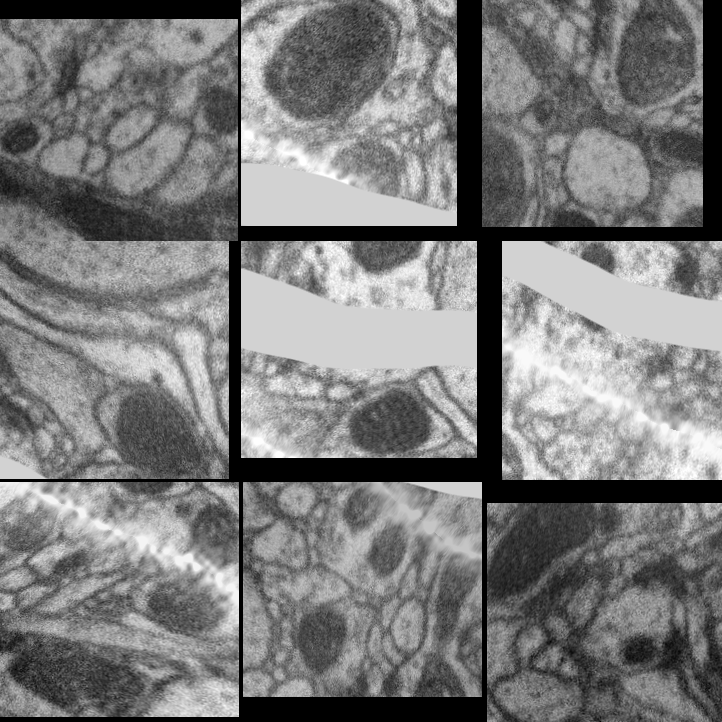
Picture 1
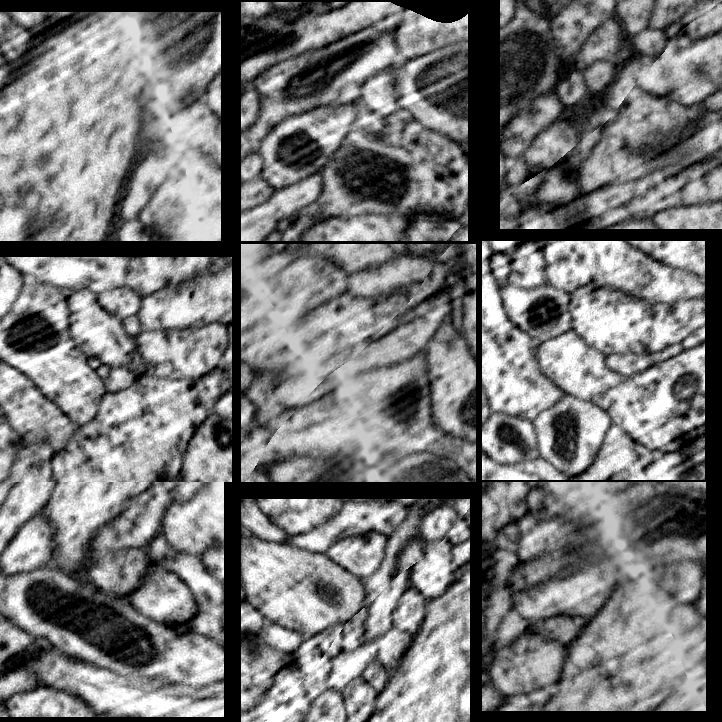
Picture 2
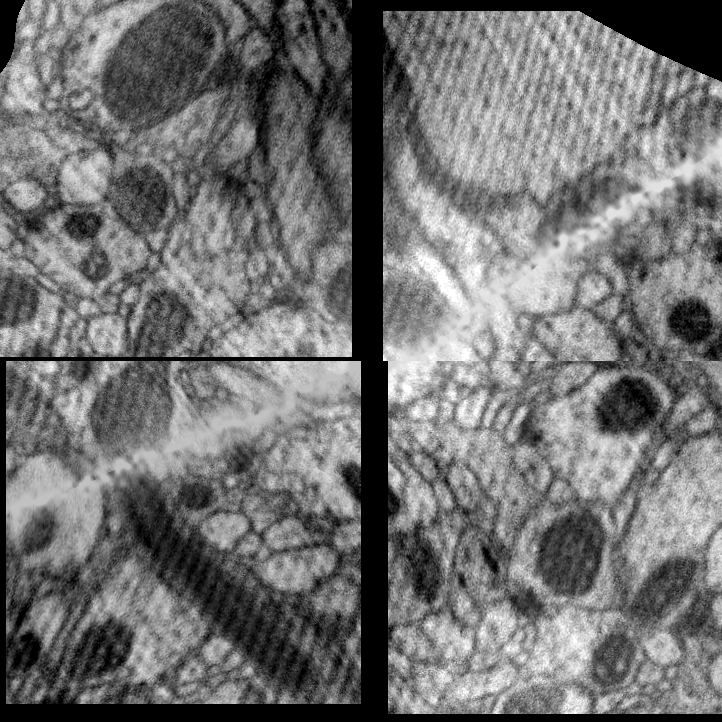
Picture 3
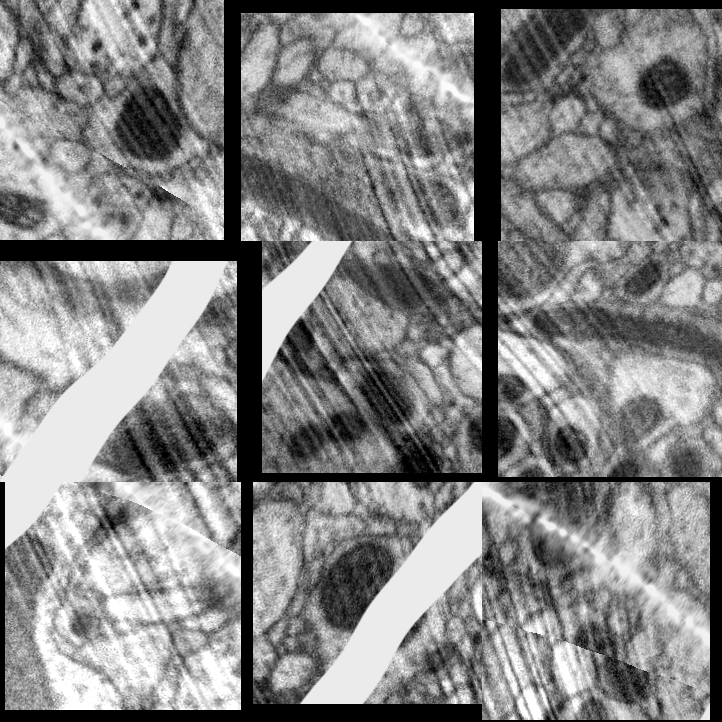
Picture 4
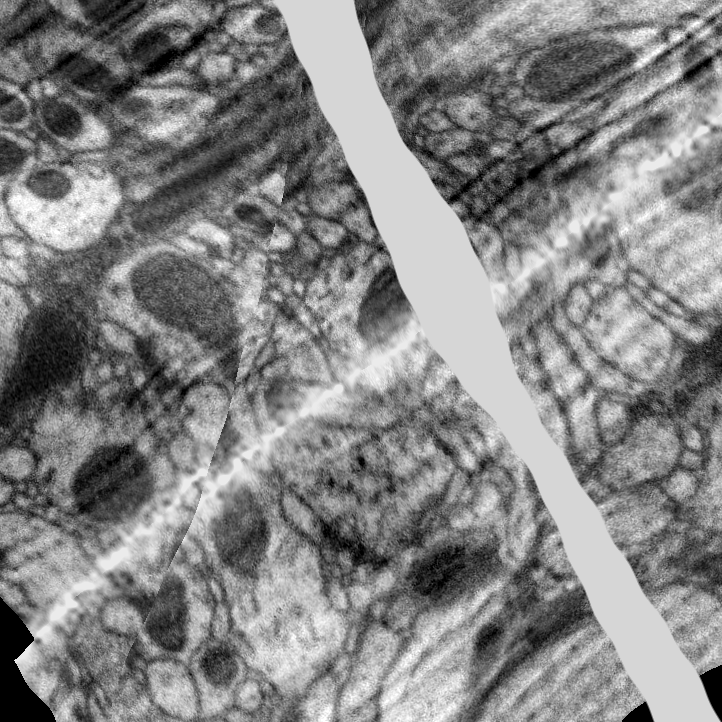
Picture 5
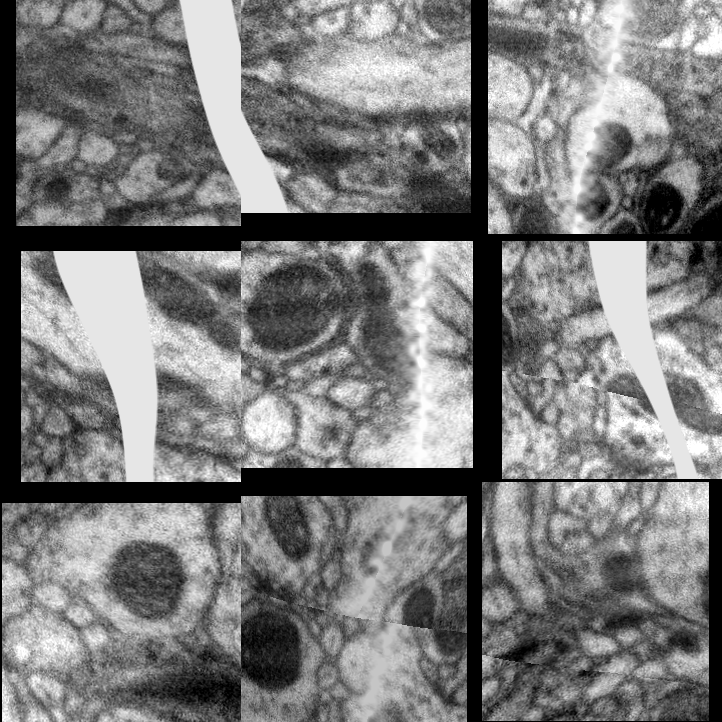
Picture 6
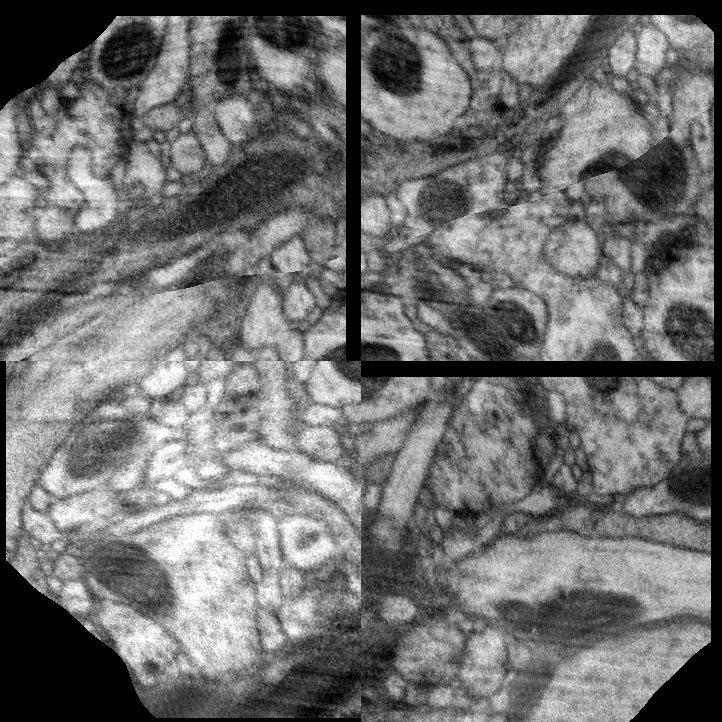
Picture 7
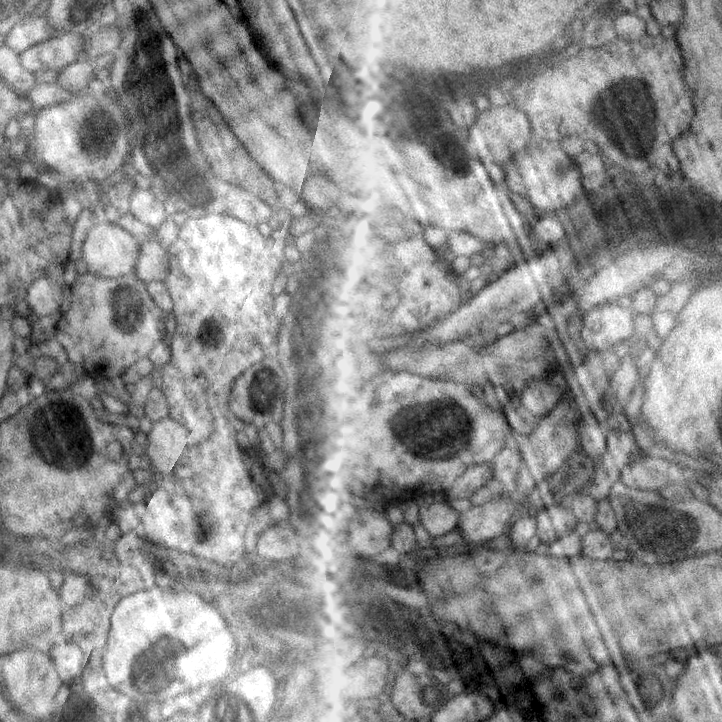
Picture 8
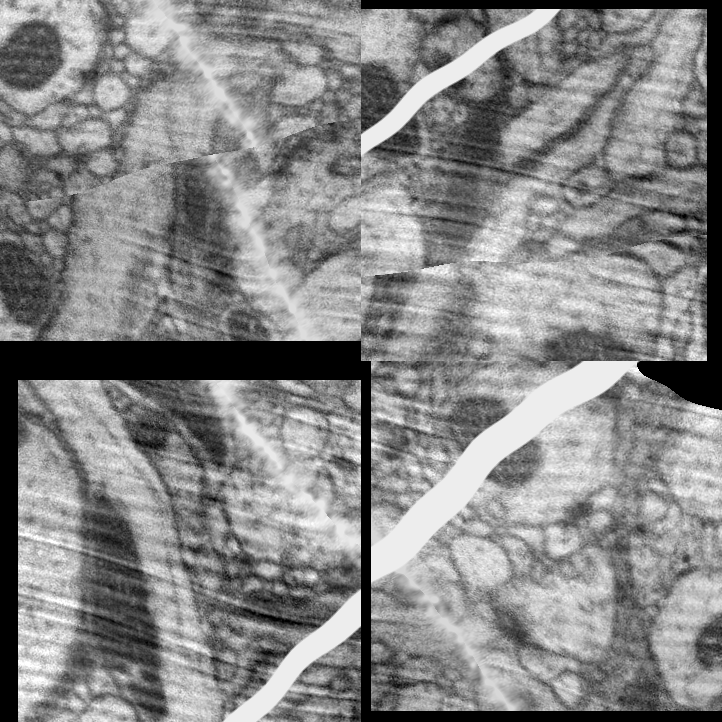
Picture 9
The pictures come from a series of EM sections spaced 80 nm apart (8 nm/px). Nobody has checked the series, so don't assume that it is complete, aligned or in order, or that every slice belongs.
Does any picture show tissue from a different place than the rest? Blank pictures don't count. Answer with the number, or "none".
2

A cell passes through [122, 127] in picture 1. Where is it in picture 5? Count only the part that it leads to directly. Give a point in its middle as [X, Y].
[332, 233]

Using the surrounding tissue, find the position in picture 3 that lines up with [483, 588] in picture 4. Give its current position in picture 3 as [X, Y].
[46, 116]

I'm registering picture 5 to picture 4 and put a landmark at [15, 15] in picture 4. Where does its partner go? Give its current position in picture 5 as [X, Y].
[564, 415]

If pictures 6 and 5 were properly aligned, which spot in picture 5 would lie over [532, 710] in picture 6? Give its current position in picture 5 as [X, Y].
[469, 168]

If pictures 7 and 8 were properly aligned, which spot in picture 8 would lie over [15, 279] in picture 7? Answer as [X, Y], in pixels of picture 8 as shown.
[578, 708]

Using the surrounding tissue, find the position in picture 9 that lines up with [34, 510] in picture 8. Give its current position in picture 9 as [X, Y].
[596, 446]

